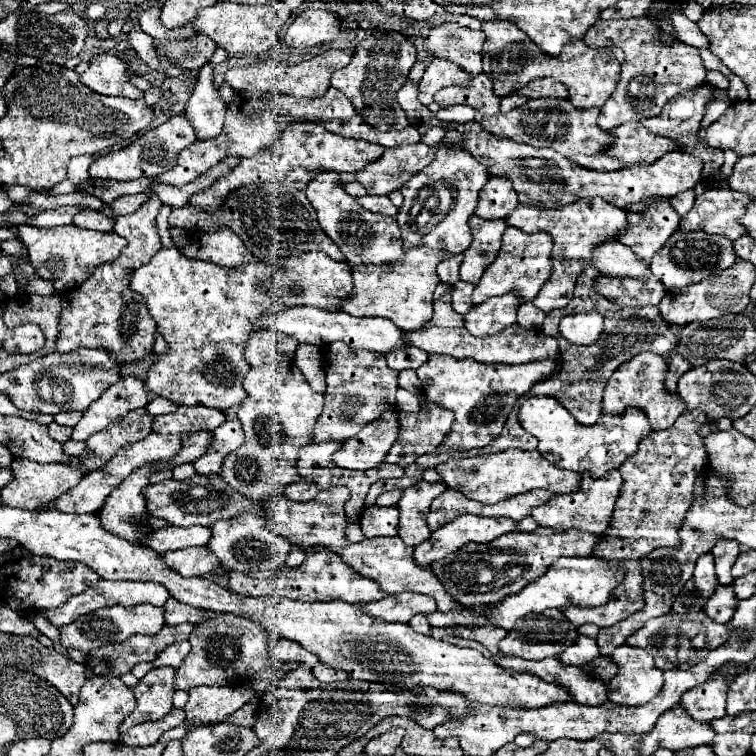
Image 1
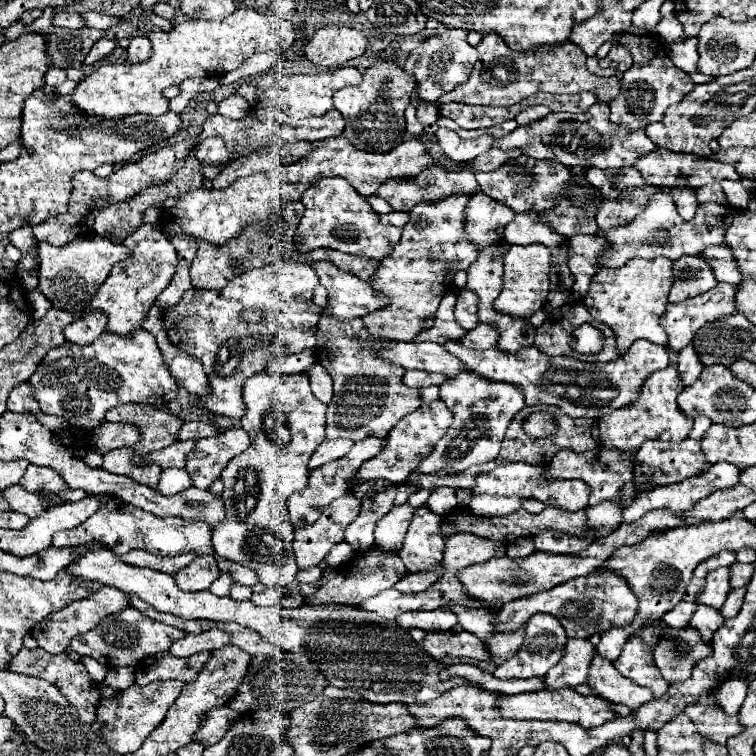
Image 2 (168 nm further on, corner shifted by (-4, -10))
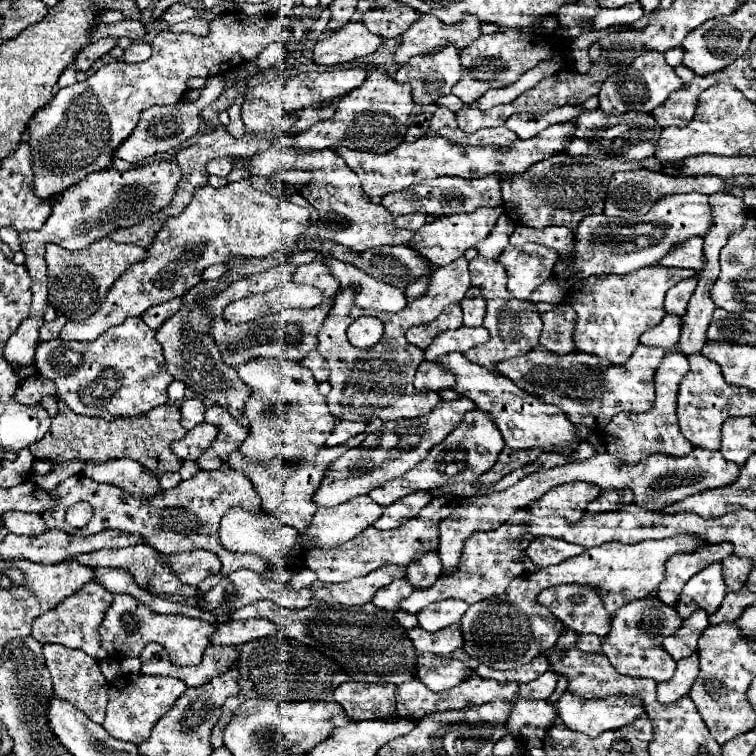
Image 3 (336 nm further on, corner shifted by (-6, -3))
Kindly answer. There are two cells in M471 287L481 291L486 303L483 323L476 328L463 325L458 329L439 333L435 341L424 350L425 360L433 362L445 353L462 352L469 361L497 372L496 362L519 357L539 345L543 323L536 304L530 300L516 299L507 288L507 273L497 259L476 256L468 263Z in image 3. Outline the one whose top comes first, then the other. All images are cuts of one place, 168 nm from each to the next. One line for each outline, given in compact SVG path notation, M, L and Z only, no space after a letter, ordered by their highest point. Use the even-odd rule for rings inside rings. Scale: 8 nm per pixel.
M476 256L468 263L471 287L481 291L486 303L485 317L481 324L490 332L486 344L469 349L465 354L469 361L473 361L484 368L497 372L496 362L519 357L535 349L539 345L543 323L541 314L536 310L536 304L530 300L516 299L507 288L507 273L504 266L497 259Z
M462 324L462 327L458 329L439 333L435 341L432 341L431 345L424 350L425 360L435 363L437 357L441 357L445 353L466 353L469 349L486 344L489 338L490 332L481 324L476 328Z

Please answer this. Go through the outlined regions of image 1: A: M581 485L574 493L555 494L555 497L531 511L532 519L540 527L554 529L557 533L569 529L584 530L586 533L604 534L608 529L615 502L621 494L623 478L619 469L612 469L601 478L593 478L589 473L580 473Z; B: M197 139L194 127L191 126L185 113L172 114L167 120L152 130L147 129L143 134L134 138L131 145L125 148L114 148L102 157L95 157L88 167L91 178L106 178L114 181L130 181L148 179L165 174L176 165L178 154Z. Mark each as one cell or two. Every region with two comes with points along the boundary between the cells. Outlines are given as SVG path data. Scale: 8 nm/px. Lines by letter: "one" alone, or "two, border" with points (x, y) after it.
A: one
B: one

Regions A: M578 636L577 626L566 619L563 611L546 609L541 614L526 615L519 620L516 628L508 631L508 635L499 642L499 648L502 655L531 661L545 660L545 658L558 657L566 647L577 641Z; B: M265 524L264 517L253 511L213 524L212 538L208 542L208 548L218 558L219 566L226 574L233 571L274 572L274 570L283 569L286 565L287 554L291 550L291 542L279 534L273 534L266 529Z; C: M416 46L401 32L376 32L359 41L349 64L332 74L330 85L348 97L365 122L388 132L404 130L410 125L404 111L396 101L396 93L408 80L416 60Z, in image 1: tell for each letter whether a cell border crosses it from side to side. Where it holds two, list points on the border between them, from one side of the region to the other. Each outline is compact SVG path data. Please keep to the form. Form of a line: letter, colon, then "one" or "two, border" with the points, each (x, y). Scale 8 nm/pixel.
A: one
B: one
C: one

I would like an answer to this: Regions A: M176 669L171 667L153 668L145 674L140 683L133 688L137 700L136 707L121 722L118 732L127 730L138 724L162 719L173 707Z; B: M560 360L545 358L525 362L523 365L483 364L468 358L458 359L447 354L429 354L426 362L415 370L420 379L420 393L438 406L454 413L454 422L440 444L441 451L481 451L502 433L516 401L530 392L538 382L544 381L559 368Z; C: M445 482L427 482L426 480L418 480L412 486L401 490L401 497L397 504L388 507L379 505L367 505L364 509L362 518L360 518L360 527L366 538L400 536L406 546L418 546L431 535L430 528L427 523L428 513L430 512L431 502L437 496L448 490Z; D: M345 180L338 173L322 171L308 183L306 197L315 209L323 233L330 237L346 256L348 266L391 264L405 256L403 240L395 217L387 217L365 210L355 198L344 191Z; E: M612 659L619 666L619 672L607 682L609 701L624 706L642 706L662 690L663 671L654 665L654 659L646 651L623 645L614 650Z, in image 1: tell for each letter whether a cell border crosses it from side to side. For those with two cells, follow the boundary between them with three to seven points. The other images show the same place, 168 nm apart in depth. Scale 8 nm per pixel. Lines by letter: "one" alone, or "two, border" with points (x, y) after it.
A: one
B: one
C: two, border (395, 504), (398, 513), (397, 535)
D: one
E: one

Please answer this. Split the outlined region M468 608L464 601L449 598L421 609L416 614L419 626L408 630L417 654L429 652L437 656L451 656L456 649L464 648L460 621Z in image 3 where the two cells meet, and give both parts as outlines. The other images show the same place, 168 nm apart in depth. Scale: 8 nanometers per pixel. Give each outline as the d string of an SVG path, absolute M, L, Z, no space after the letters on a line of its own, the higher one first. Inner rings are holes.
M449 598L421 609L416 614L416 618L422 629L435 633L435 631L450 627L450 625L460 624L461 617L468 608L468 604L464 604L464 601Z
M460 624L450 625L435 633L425 631L420 626L408 630L408 637L419 653L434 653L437 656L451 656L456 649L464 648L464 637Z

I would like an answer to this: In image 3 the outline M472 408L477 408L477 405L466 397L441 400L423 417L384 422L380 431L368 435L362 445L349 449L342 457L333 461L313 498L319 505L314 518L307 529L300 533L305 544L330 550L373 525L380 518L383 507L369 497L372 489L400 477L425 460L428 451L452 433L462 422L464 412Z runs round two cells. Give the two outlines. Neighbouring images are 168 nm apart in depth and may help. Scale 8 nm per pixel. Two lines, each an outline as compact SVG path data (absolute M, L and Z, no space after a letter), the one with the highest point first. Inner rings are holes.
M466 397L441 400L423 417L384 422L380 431L368 435L362 445L349 449L342 457L332 462L316 491L314 502L319 507L338 506L357 495L369 495L372 489L407 473L416 464L425 460L428 451L452 433L453 429L462 422L464 412L472 408L477 408L477 405Z
M357 495L352 500L340 503L334 507L318 507L310 525L301 532L300 535L305 539L305 544L313 548L330 550L334 546L356 537L366 527L373 525L383 512L383 507L374 502L369 495Z

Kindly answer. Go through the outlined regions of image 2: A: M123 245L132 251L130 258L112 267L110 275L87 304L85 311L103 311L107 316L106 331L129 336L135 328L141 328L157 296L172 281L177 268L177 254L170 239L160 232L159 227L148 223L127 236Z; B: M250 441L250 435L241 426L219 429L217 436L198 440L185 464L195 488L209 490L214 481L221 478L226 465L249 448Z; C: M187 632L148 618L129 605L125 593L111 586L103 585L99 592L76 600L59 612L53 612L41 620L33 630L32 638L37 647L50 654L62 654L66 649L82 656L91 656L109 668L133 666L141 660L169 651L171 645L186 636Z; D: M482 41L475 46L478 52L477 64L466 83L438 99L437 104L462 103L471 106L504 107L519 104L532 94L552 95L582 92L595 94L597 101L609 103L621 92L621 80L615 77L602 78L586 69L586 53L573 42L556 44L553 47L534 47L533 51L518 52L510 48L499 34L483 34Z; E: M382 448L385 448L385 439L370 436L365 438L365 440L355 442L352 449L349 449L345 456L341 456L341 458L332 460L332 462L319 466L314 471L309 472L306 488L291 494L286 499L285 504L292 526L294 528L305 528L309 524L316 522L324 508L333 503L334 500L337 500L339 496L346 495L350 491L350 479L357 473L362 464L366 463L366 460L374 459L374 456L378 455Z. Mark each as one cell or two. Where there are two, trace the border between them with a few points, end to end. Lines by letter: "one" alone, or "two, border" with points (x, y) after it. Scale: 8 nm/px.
A: one
B: one
C: two, border (129, 605), (114, 614), (106, 615), (91, 629), (80, 633), (69, 644), (69, 648)
D: one
E: one

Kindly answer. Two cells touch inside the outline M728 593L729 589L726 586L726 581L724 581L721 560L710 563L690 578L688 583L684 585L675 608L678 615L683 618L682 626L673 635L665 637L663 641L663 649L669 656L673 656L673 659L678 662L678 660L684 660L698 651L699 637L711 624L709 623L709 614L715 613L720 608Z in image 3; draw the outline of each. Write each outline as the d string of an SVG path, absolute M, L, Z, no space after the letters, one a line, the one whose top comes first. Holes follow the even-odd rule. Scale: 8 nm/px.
M721 560L715 561L695 573L684 585L675 610L683 619L687 619L696 609L715 613L728 593Z
M696 609L687 619L682 620L682 626L673 635L665 637L663 649L673 656L677 662L684 660L698 651L698 640L704 630L710 626L709 614L704 609Z

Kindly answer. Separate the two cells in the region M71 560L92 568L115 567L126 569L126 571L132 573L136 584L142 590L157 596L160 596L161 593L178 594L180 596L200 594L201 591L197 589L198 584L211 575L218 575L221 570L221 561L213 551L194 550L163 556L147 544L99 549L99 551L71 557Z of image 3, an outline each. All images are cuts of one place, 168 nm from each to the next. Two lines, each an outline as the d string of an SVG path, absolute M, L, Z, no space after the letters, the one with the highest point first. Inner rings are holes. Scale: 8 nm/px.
M138 544L124 548L99 549L99 551L71 557L71 560L78 561L78 563L92 568L115 567L126 569L126 571L132 573L136 584L142 590L147 591L147 593L152 593L152 595L160 596L161 593L171 593L180 596L195 596L201 592L196 587L184 585L184 583L180 582L180 578L176 576L176 573L172 572L171 565L168 565L163 560L163 555L147 544Z
M194 550L163 556L172 572L180 578L184 585L198 587L211 575L218 575L221 570L221 561L213 551Z

